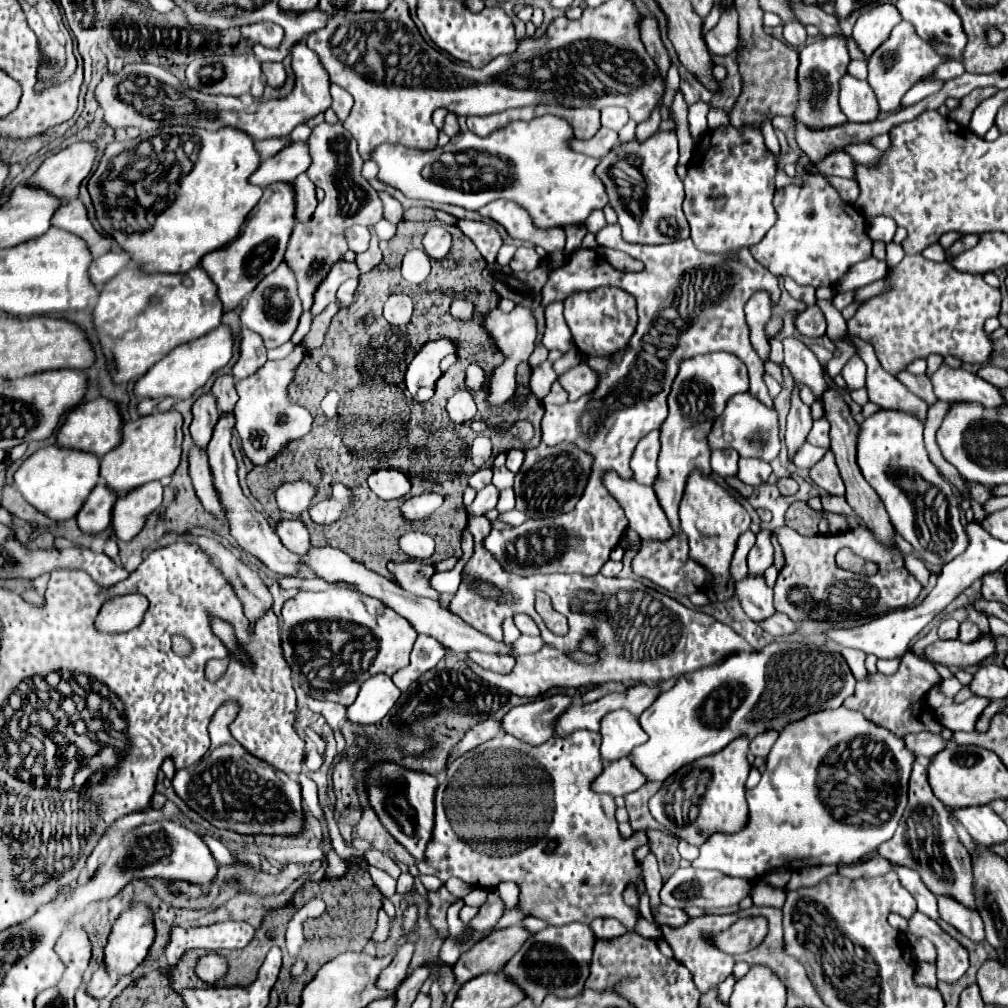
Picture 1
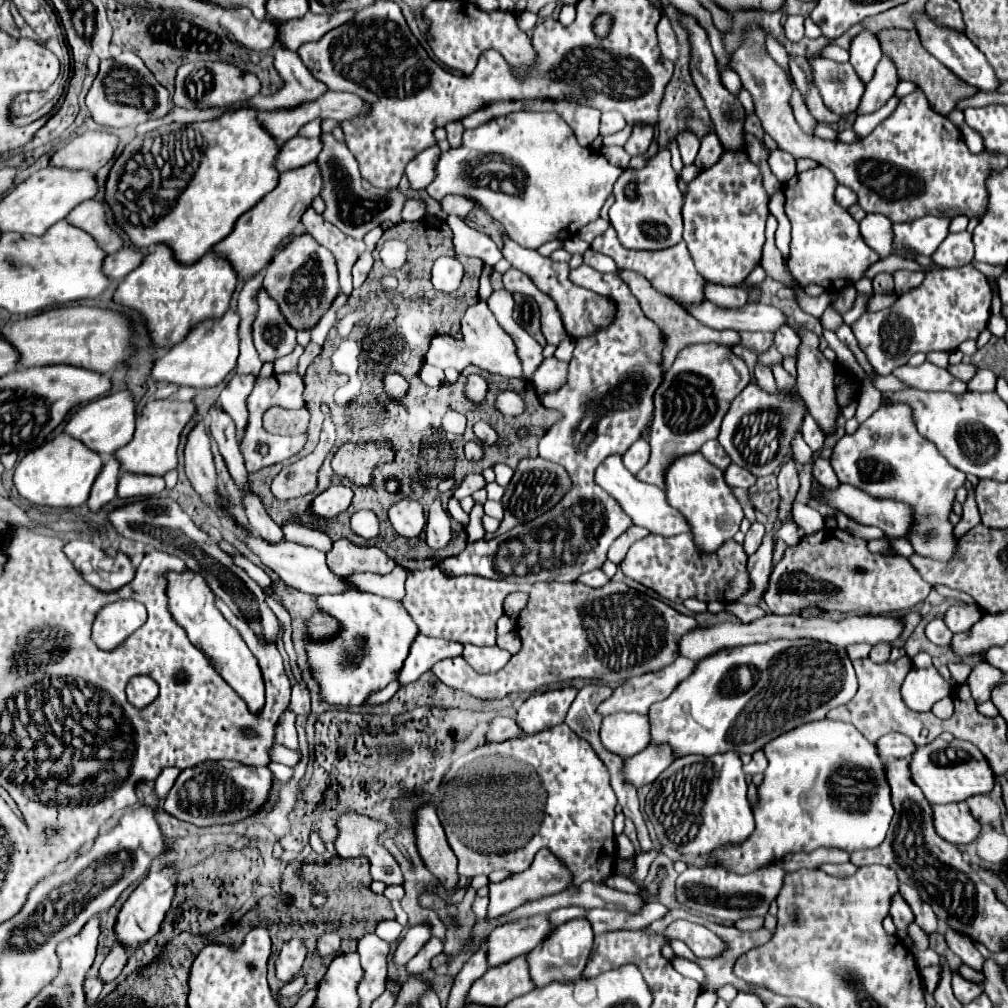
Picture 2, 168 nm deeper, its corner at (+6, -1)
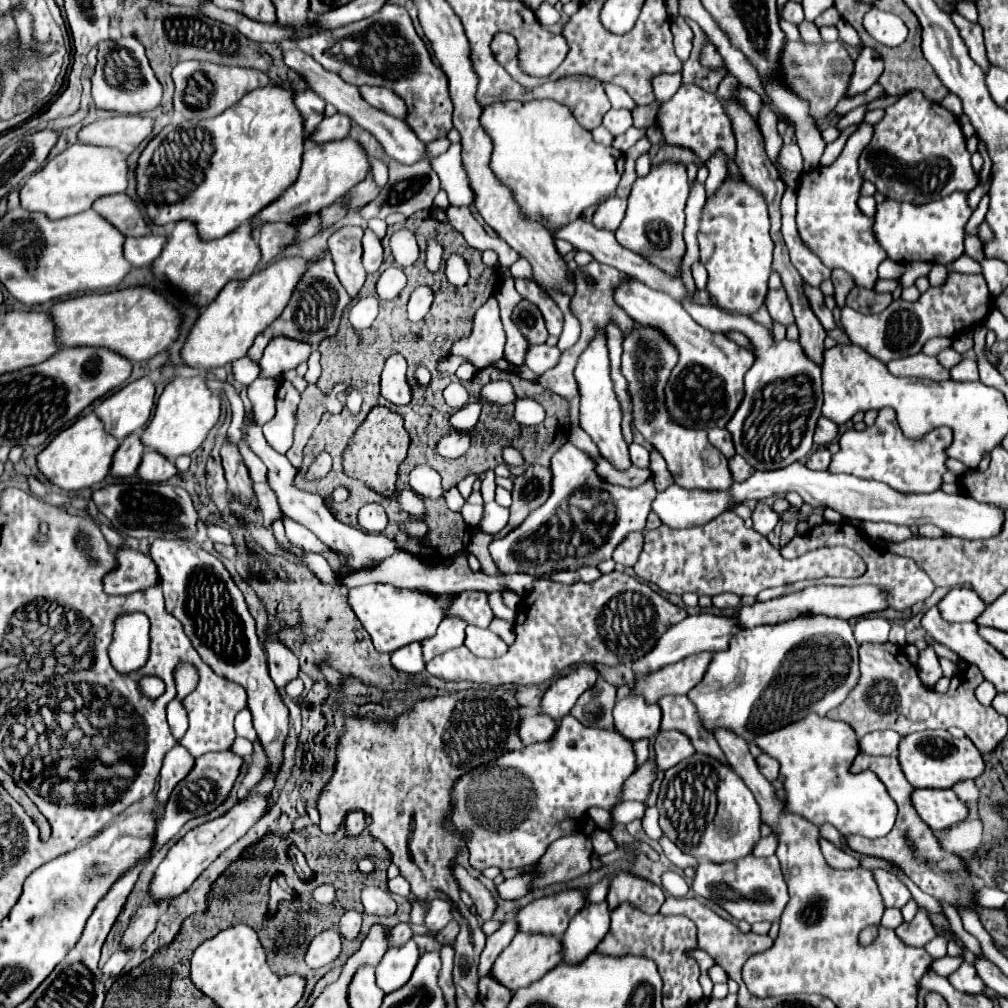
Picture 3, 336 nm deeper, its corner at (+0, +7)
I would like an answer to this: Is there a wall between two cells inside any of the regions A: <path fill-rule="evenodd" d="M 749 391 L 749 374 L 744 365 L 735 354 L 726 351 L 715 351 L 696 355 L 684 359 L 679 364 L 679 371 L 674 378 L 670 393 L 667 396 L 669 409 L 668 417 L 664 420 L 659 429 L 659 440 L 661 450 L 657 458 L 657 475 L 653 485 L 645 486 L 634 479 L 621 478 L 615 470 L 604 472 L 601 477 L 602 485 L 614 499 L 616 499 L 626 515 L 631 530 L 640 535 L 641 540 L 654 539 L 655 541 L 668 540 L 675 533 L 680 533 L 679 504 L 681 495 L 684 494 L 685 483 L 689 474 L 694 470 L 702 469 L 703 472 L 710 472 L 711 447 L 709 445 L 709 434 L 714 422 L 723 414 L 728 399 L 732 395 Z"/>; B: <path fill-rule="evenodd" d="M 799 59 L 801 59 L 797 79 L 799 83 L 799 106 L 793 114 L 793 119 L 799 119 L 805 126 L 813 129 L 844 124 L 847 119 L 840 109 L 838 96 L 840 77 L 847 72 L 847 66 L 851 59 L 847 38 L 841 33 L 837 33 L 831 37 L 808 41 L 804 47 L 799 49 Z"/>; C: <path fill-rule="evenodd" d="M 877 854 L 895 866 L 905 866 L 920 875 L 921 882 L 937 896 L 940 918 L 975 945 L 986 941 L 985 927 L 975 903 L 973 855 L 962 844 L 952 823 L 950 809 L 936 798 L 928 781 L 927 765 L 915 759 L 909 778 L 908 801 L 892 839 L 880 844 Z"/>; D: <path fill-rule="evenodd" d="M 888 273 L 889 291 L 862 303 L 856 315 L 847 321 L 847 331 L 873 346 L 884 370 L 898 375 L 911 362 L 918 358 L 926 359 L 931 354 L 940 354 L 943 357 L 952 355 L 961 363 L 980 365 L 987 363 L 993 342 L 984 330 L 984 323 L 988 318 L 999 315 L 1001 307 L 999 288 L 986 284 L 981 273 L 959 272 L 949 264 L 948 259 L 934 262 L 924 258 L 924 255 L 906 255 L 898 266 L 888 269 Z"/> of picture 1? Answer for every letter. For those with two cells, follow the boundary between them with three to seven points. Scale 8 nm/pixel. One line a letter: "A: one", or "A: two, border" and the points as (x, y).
A: two, border (652, 487), (663, 510), (674, 533)
B: one
C: two, border (937, 897), (953, 897), (962, 905), (976, 911)
D: one

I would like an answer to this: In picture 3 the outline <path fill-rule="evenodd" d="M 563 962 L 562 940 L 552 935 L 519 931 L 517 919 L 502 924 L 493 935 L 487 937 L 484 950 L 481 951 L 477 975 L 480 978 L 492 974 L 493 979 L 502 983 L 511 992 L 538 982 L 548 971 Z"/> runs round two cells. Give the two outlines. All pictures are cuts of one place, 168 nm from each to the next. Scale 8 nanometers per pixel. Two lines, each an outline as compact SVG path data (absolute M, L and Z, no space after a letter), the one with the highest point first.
M514 918L503 923L498 931L487 937L484 950L481 951L479 967L477 967L477 975L480 978L491 974L493 963L495 963L498 955L510 945L518 932L519 926L517 926L517 919Z
M519 931L510 945L504 948L493 963L491 974L493 979L502 983L511 992L517 989L528 987L528 985L538 982L548 971L563 962L562 940L552 935L543 935L543 933L532 933Z

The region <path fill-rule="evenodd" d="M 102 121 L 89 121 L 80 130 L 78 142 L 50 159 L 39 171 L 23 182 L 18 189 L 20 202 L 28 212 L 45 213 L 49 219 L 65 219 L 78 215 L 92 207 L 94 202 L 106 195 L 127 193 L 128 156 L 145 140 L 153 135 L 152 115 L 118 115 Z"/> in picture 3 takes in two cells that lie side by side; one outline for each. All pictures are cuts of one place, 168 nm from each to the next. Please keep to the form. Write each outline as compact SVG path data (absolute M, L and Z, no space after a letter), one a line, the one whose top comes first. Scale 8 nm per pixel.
M118 115L118 117L108 117L102 121L89 121L80 130L78 141L84 144L91 144L102 147L112 147L119 149L125 155L131 153L145 140L149 140L153 135L154 121L152 115L142 117L138 115Z
M81 142L68 147L50 159L39 171L23 182L18 189L20 202L28 212L45 213L49 219L65 219L92 207L106 195L127 193L128 155L112 147L102 147Z

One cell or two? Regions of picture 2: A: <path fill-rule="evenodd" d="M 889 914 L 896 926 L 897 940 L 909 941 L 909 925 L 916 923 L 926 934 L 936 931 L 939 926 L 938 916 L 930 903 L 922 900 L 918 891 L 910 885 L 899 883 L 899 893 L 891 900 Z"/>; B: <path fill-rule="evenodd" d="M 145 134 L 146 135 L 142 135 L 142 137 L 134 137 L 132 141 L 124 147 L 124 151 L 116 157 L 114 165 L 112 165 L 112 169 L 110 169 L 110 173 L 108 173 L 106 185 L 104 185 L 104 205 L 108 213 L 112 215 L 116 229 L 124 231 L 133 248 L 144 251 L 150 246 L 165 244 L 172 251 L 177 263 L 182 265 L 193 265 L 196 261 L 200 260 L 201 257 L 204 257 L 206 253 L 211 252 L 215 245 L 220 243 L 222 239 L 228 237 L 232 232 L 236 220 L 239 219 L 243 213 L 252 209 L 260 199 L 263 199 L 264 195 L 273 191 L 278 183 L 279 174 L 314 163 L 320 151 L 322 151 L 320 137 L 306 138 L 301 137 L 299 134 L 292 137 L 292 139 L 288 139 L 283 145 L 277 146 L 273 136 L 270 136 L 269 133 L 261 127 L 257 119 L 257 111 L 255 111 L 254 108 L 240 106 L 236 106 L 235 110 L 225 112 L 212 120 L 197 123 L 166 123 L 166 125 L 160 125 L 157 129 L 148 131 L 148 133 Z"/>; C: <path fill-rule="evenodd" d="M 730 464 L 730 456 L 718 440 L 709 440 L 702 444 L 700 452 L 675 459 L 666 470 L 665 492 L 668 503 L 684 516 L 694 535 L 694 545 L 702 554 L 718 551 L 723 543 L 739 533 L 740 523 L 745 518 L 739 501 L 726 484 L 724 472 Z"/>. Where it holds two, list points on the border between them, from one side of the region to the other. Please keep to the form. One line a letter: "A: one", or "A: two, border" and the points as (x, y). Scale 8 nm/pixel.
A: two, border (899, 891), (901, 898), (910, 908), (915, 922)
B: two, border (279, 146), (273, 160), (273, 166), (279, 173)
C: two, border (698, 452), (711, 463), (723, 472)

